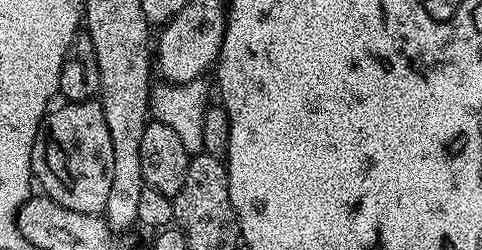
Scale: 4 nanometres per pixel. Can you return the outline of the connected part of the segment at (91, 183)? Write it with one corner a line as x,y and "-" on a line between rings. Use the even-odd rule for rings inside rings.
89,101
86,103
70,103
65,102
64,107
60,107
49,110
46,118
42,123
42,130
39,135
36,136
36,143
32,147
32,154
30,156
32,161
31,174
40,182
39,190
48,198
52,199
58,205
62,205
66,209
72,209
74,213
82,213
83,215
100,215
106,209
106,197
110,197
110,181
112,180
112,174
114,173
114,144
110,141
110,129
106,125
106,113
104,112
104,106
99,101

